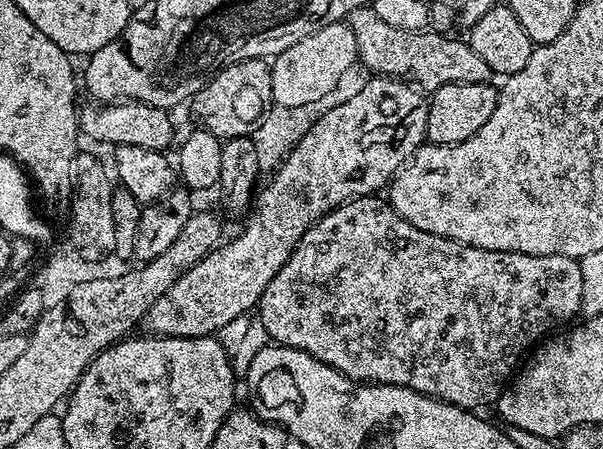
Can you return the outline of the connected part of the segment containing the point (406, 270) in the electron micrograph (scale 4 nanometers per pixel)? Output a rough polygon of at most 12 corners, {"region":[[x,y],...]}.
{"region":[[388,199],[311,225],[278,345],[460,408],[578,315],[571,256],[483,250]]}

